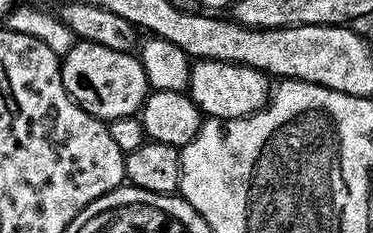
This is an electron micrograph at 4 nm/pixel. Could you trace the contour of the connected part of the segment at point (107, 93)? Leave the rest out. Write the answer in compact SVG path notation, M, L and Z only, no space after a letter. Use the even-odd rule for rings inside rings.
M80 40L74 41L73 46L61 58L61 79L63 88L67 88L73 101L83 107L88 114L101 119L106 124L110 124L117 118L136 115L151 93L143 64L136 53L115 51L114 48L103 47L102 44Z

